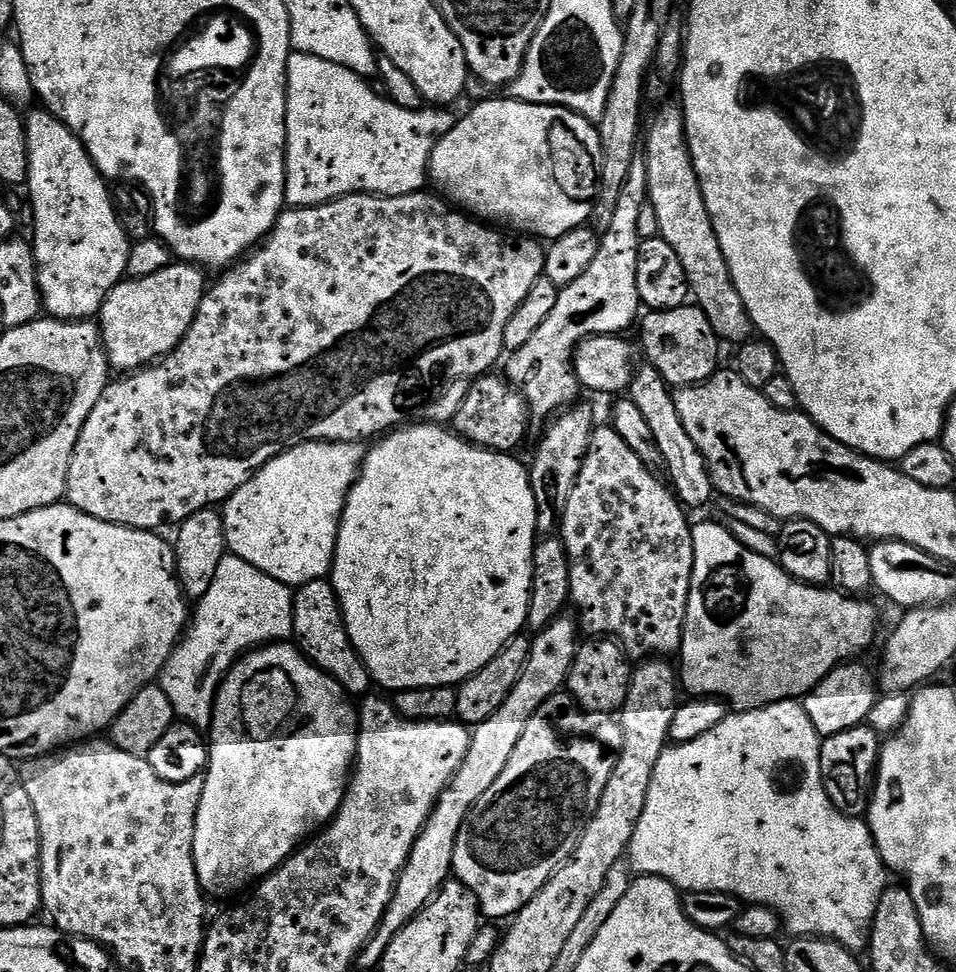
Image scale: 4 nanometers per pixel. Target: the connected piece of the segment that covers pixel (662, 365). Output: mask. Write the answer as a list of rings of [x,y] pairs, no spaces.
[[[700,307],[662,309],[649,311],[647,315],[638,324],[640,344],[644,347],[645,358],[648,359],[645,361],[656,368],[658,374],[662,374],[669,386],[676,390],[689,388],[691,384],[701,384],[703,380],[710,379],[718,371],[716,359],[720,356],[722,344]]]

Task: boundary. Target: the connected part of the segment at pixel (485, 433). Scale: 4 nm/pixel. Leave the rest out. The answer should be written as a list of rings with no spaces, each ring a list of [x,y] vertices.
[[[485,374],[469,383],[466,398],[462,406],[458,406],[454,431],[480,448],[512,454],[528,432],[530,413],[523,395],[503,375],[496,375]]]

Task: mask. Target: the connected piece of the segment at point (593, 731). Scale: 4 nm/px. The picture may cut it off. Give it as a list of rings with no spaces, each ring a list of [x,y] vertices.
[[[564,690],[555,692],[550,698],[546,698],[546,702],[542,702],[542,706],[538,706],[530,722],[526,722],[526,730],[522,730],[522,738],[518,738],[518,746],[514,746],[514,754],[510,754],[506,770],[498,774],[494,786],[490,786],[490,790],[486,790],[486,794],[482,794],[482,798],[478,798],[478,802],[473,804],[470,814],[458,830],[458,842],[454,846],[452,859],[452,876],[471,892],[476,903],[480,905],[481,917],[488,919],[489,916],[492,920],[505,919],[504,921],[515,917],[516,913],[521,912],[526,906],[526,902],[530,902],[534,894],[541,892],[549,878],[572,857],[586,826],[592,821],[592,815],[598,810],[598,802],[602,802],[602,790],[606,790],[606,782],[610,782],[612,768],[616,765],[616,757],[621,750],[622,726],[615,715],[606,712],[586,712]]]

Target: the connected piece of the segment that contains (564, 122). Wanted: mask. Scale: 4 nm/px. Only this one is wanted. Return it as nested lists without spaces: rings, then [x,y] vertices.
[[[505,98],[505,100],[484,100],[477,108],[470,109],[464,117],[461,115],[453,128],[436,144],[436,149],[432,152],[430,180],[431,183],[434,182],[441,188],[439,191],[457,209],[471,214],[475,219],[487,222],[492,226],[507,226],[517,233],[527,234],[544,242],[551,242],[570,230],[585,227],[591,221],[593,201],[596,199],[596,190],[600,187],[601,160],[602,142],[600,141],[599,127],[593,121],[581,116],[579,112],[572,112],[568,108],[560,108],[556,104],[527,104],[525,100],[514,100],[511,98]]]

